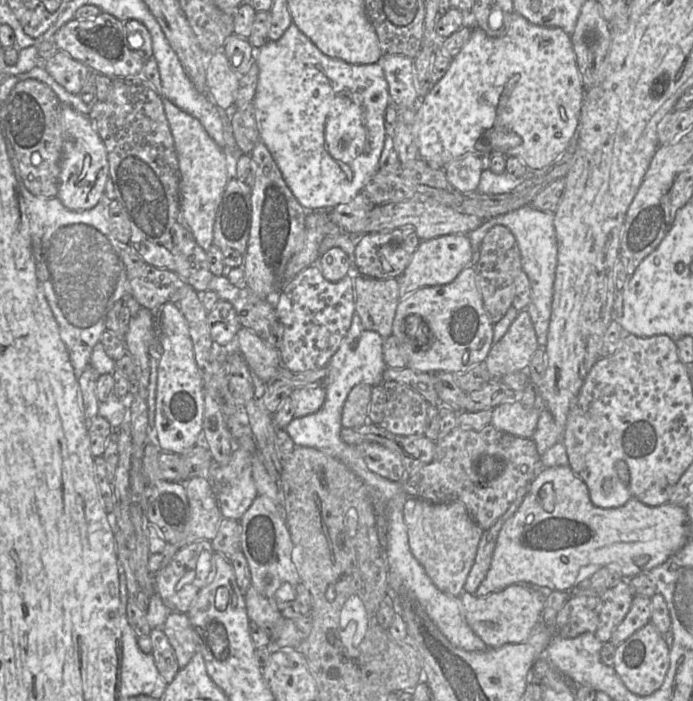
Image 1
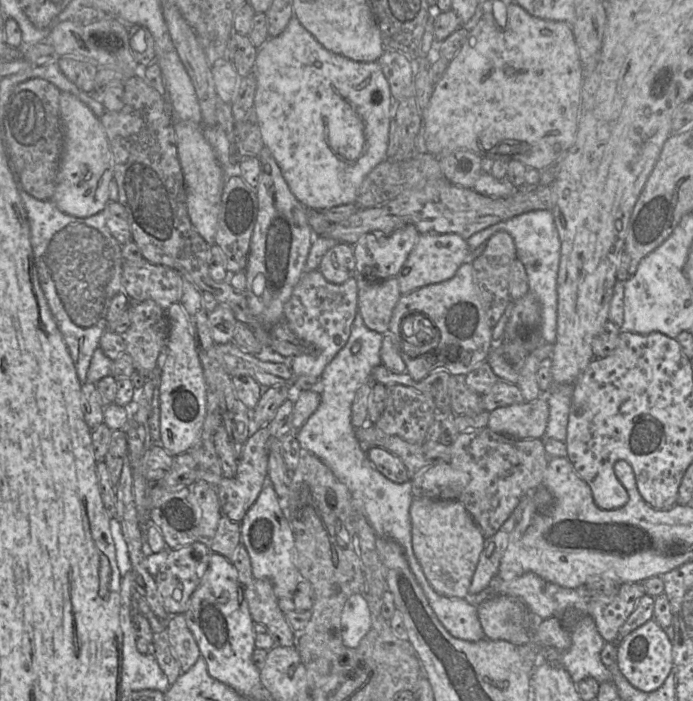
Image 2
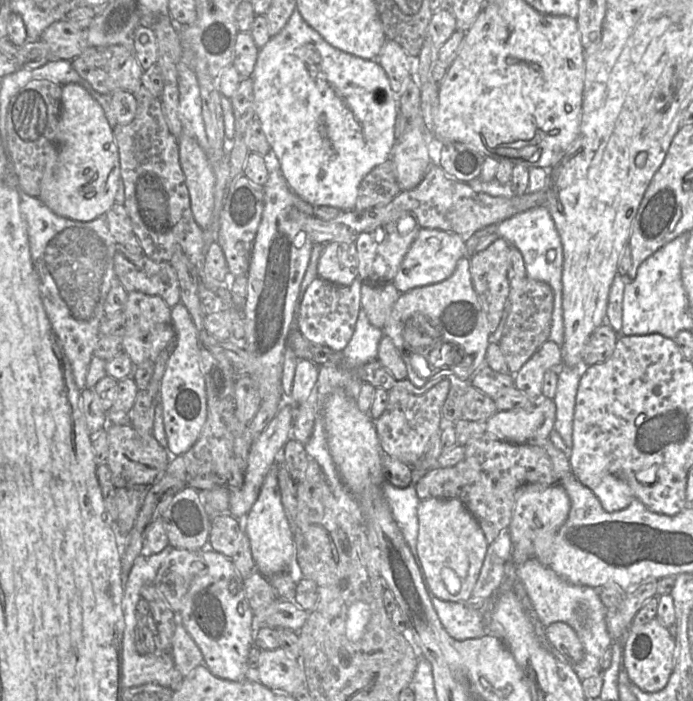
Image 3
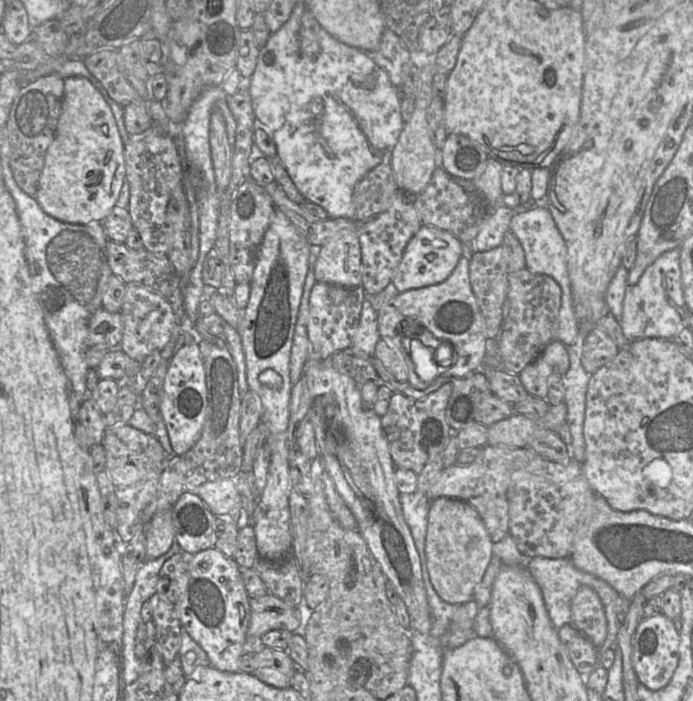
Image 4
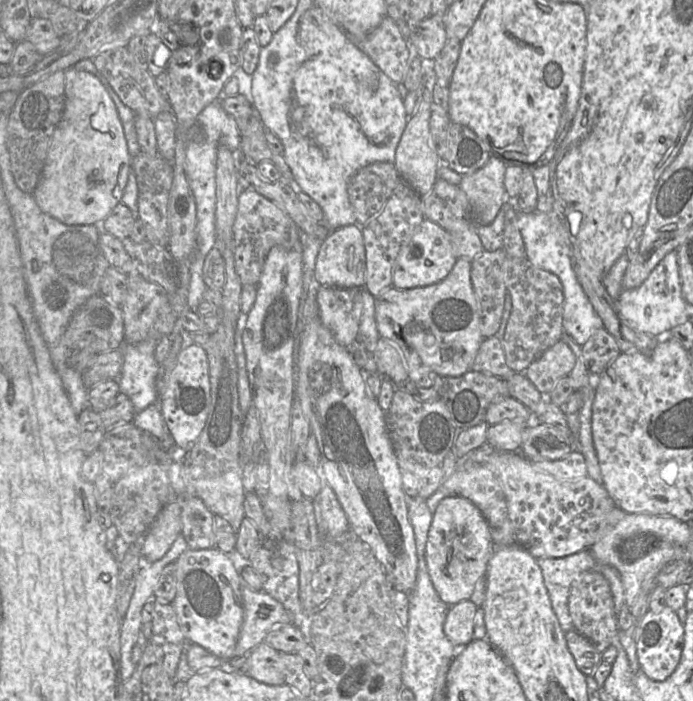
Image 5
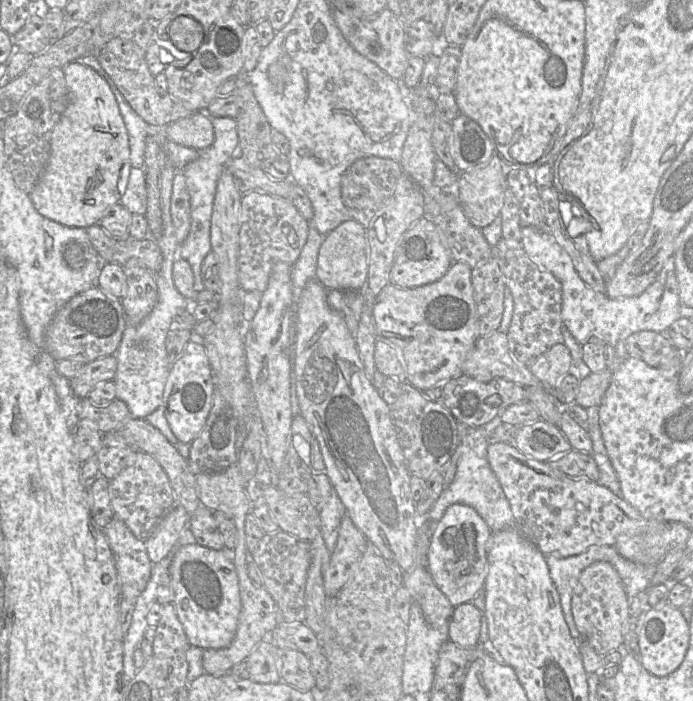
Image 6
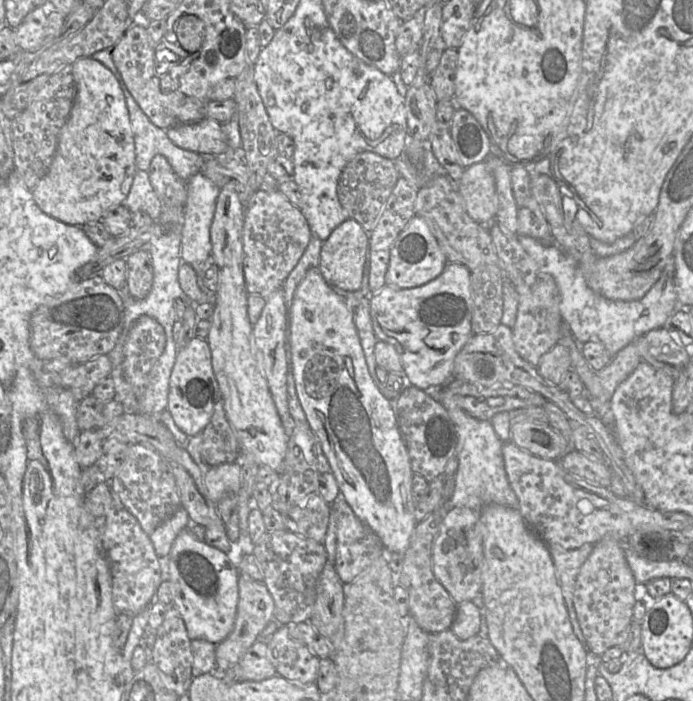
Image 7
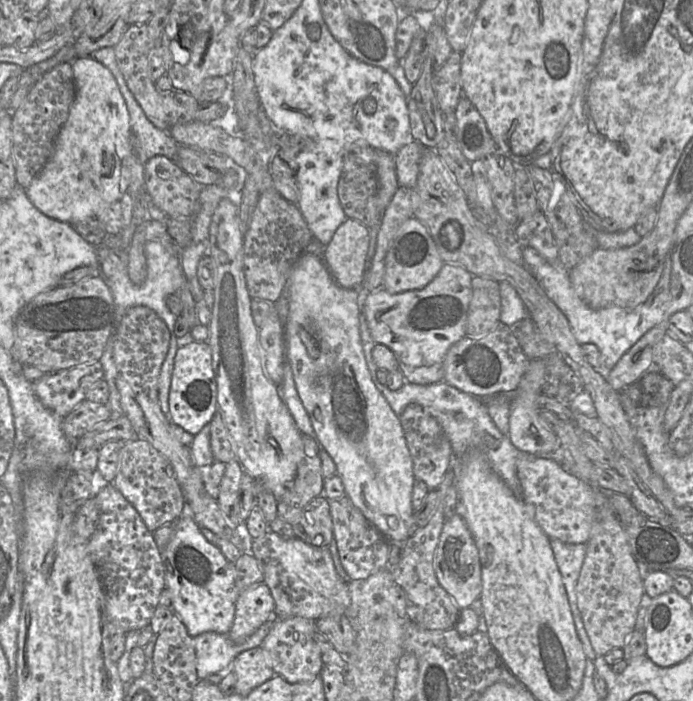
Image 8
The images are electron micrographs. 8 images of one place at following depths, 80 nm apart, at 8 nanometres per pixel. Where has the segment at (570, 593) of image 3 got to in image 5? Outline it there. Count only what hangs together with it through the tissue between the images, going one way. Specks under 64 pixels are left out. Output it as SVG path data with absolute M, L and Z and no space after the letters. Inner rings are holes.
M584 549L567 557L538 558L537 563L541 568L552 609L562 630L574 630L568 608L569 595L577 578L594 570L596 559L589 549Z

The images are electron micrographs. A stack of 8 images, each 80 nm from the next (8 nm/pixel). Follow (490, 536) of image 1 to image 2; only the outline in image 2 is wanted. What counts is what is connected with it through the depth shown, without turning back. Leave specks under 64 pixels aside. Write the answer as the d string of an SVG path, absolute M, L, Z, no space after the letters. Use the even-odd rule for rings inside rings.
M511 515L493 536L485 538L484 548L469 587L469 596L480 593L496 577L508 546L509 535L516 523L515 516Z

